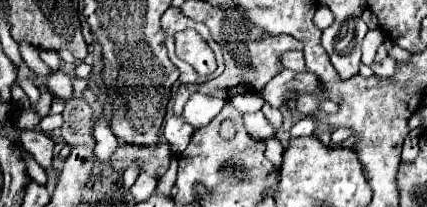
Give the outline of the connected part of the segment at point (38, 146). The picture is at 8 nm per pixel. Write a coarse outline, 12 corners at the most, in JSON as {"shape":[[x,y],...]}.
{"shape":[[25,132],[23,148],[43,166],[53,168],[55,142],[43,134]]}

